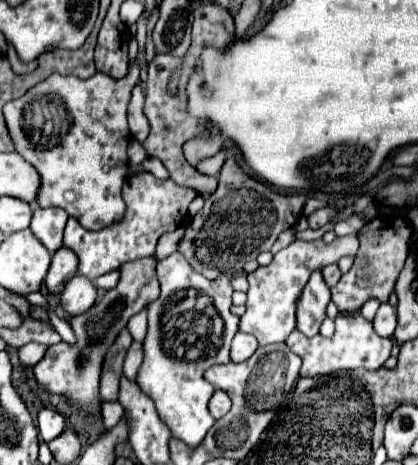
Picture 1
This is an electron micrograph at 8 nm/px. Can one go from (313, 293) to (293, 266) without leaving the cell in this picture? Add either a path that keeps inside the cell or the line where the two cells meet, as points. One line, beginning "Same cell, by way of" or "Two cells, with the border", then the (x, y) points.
Two cells, with the border (297, 329), (296, 312), (298, 300), (300, 299), (302, 290), (306, 287), (306, 284), (308, 283), (310, 276), (316, 270), (321, 270)

